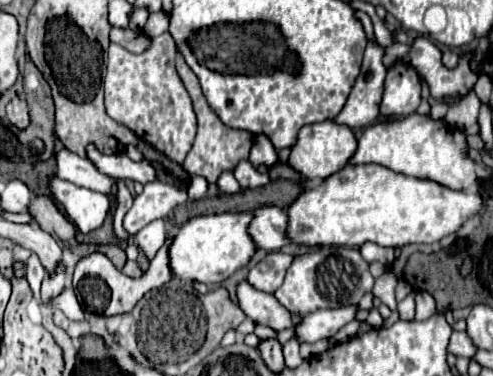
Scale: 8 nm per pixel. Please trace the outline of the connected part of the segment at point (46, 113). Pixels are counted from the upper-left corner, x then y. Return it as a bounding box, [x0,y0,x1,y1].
[17,67,55,161]

